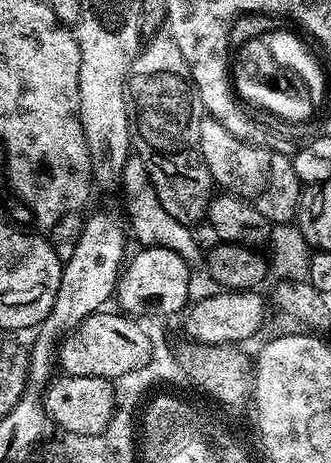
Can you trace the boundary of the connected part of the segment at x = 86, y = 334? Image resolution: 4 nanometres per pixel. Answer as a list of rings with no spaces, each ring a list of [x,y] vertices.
[[[97,312],[86,316],[80,325],[72,331],[71,334],[64,335],[58,346],[58,366],[64,374],[70,376],[94,376],[95,378],[107,378],[115,380],[128,372],[134,372],[136,369],[142,369],[149,359],[148,346],[151,343],[149,331],[144,331],[139,326],[139,321],[125,316],[123,313],[108,314],[109,312]]]

